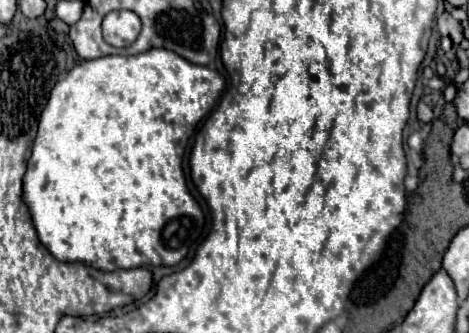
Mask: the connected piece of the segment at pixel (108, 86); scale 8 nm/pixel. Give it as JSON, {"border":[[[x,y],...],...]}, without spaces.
{"border":[[[148,49],[138,55],[108,55],[92,61],[78,63],[62,81],[58,81],[50,93],[48,105],[42,109],[38,135],[34,139],[32,157],[28,161],[28,171],[24,175],[22,191],[24,203],[28,205],[28,213],[32,217],[34,229],[38,233],[40,243],[58,259],[68,263],[84,263],[88,267],[100,271],[116,271],[116,269],[132,269],[132,267],[152,267],[152,265],[176,265],[180,263],[186,253],[198,245],[206,231],[206,219],[200,205],[188,193],[182,173],[182,153],[188,137],[194,133],[198,121],[208,115],[215,107],[218,99],[223,94],[225,86],[224,77],[208,67],[192,65],[184,61],[180,55],[166,51],[166,49]]]}

